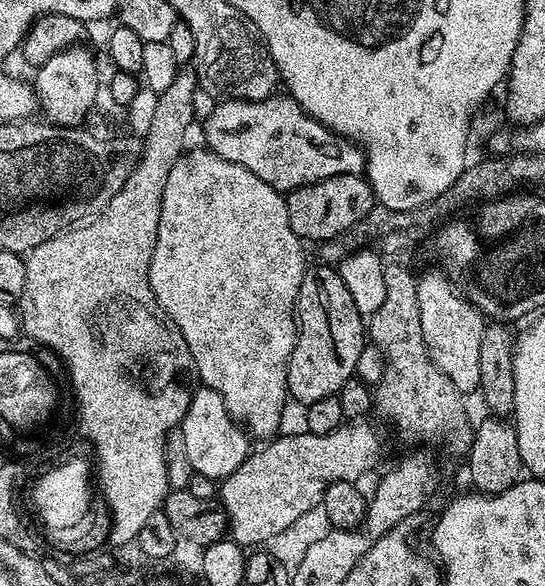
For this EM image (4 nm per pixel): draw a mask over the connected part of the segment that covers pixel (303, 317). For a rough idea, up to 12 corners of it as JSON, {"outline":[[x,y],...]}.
{"outline":[[306,267],[287,366],[301,406],[354,379],[367,324],[336,267]]}

